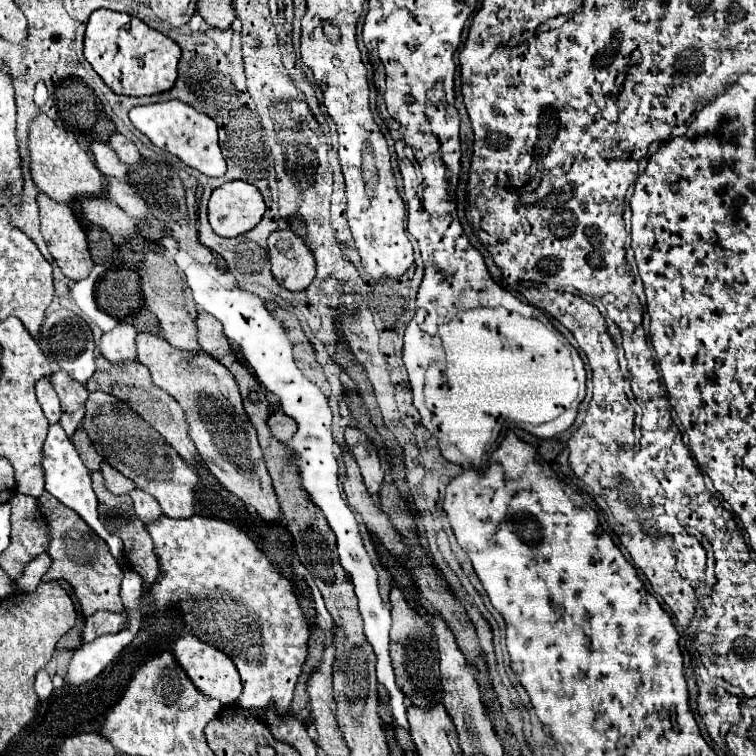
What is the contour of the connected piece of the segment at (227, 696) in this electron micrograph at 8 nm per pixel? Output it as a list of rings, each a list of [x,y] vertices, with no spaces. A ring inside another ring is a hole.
[[[187,634],[183,638],[179,638],[175,642],[173,654],[177,658],[177,662],[181,662],[181,668],[189,674],[191,682],[205,694],[209,694],[211,698],[221,700],[223,704],[233,704],[239,694],[241,694],[241,680],[237,674],[237,668],[231,664],[231,660],[217,648],[201,642],[199,638],[195,638],[193,634]]]

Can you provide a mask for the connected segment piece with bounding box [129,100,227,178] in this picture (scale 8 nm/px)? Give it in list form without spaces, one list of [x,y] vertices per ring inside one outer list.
[[[169,100],[169,102],[147,104],[147,106],[135,106],[129,112],[129,120],[157,148],[167,150],[169,154],[177,156],[183,164],[187,164],[211,178],[219,178],[225,174],[227,166],[221,156],[221,148],[217,144],[217,124],[207,114],[201,114],[183,102]]]

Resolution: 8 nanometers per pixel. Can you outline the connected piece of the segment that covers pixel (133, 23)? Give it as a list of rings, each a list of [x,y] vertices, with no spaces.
[[[101,8],[87,22],[85,58],[115,94],[151,96],[173,88],[181,50],[173,40],[155,32],[139,18]]]

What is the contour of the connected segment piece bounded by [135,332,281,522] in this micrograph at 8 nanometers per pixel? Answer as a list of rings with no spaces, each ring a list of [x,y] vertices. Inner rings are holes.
[[[137,334],[137,360],[151,372],[153,382],[171,394],[183,408],[189,436],[195,442],[205,468],[245,504],[253,506],[261,518],[273,522],[279,518],[279,502],[263,462],[257,432],[243,408],[243,400],[233,374],[205,352],[191,354],[173,348],[165,338],[153,334]]]

